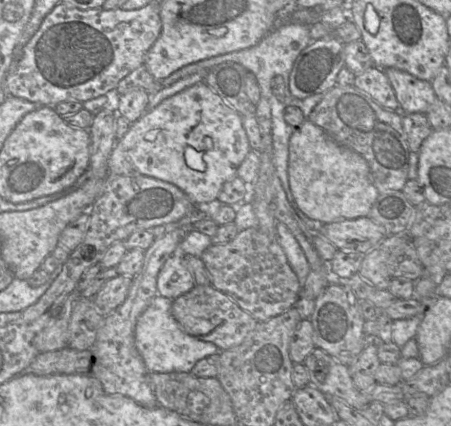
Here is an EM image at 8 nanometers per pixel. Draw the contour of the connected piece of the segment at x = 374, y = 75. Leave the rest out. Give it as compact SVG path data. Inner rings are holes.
M373 66L357 74L354 86L369 94L377 103L391 111L400 111L392 85L383 69Z

